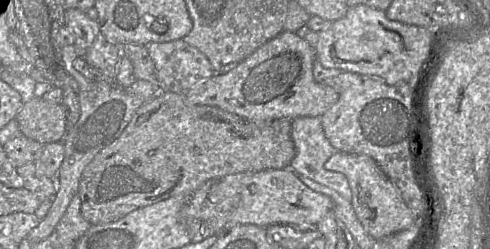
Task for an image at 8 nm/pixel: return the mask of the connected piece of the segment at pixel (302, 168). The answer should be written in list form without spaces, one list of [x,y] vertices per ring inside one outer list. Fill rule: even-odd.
[[[307,116],[294,119],[291,127],[291,138],[295,145],[296,154],[288,168],[297,175],[302,175],[337,191],[341,196],[352,203],[352,192],[346,176],[342,173],[328,171],[324,168],[326,161],[336,154],[338,150],[331,145],[325,136],[321,117]]]

